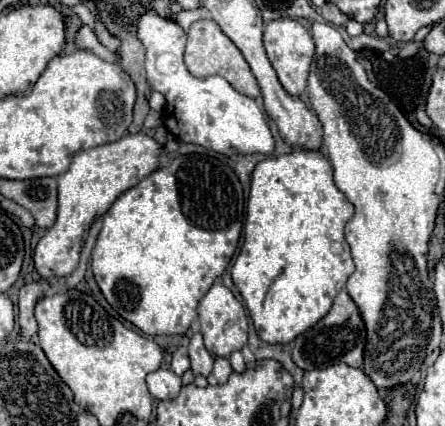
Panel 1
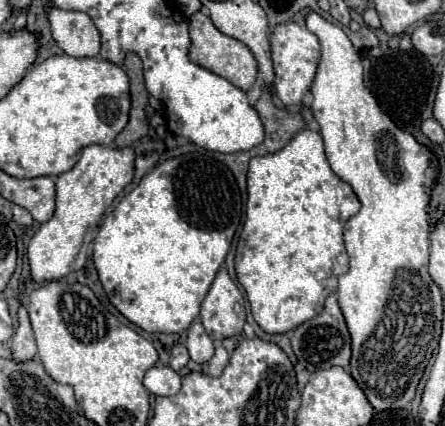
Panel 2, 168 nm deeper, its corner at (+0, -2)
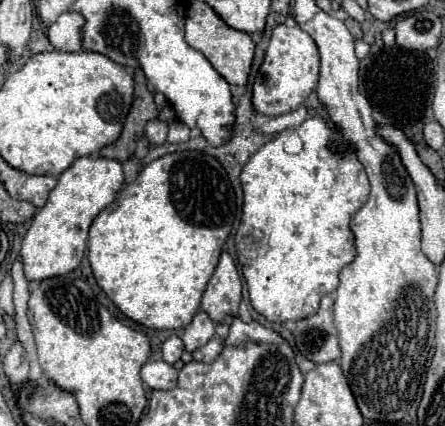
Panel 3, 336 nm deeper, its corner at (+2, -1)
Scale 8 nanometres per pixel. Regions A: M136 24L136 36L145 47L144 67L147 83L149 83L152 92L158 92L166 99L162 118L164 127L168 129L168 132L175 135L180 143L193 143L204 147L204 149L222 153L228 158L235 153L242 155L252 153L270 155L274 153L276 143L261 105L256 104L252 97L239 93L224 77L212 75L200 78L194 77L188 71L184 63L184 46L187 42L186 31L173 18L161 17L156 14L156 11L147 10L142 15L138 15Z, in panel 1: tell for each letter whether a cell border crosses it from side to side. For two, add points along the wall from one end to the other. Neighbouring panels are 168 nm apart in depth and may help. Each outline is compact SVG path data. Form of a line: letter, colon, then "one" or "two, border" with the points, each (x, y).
A: one

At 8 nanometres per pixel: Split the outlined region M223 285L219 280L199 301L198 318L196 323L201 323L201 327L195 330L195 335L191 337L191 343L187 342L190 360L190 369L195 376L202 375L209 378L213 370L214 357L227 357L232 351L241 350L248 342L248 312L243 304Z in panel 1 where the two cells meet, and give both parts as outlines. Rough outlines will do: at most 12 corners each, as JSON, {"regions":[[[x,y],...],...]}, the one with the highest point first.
{"regions":[[[219,280],[199,301],[213,357],[248,342],[248,312]],[[195,330],[188,346],[193,374],[209,378],[214,357]]]}

